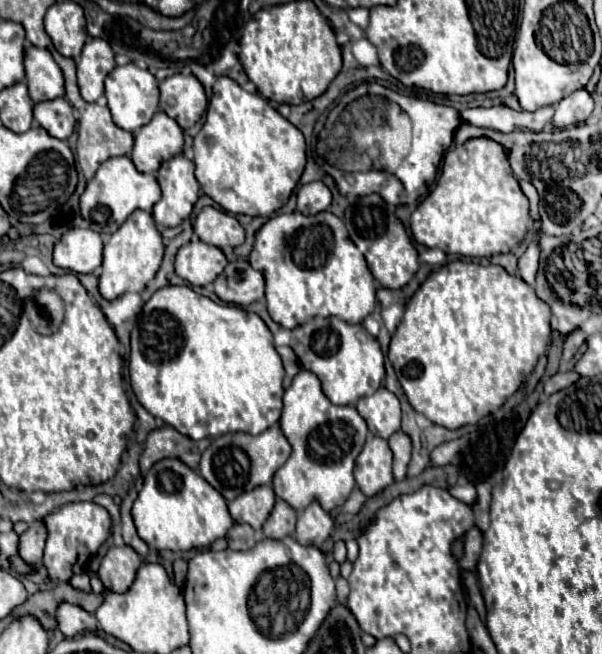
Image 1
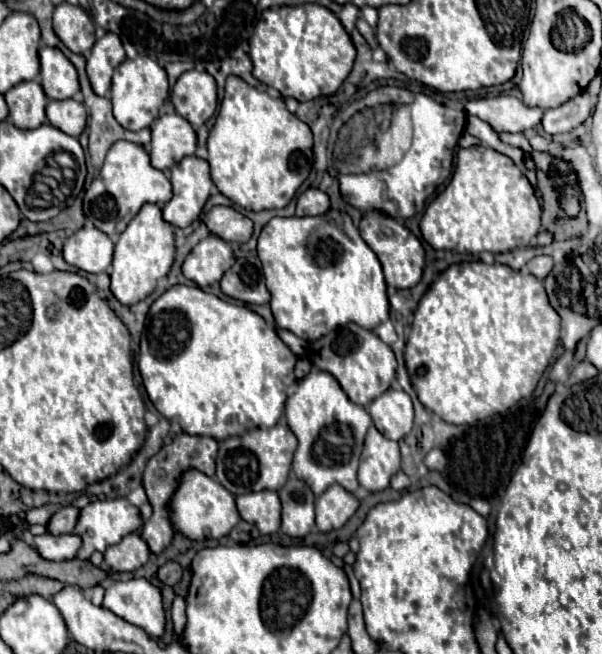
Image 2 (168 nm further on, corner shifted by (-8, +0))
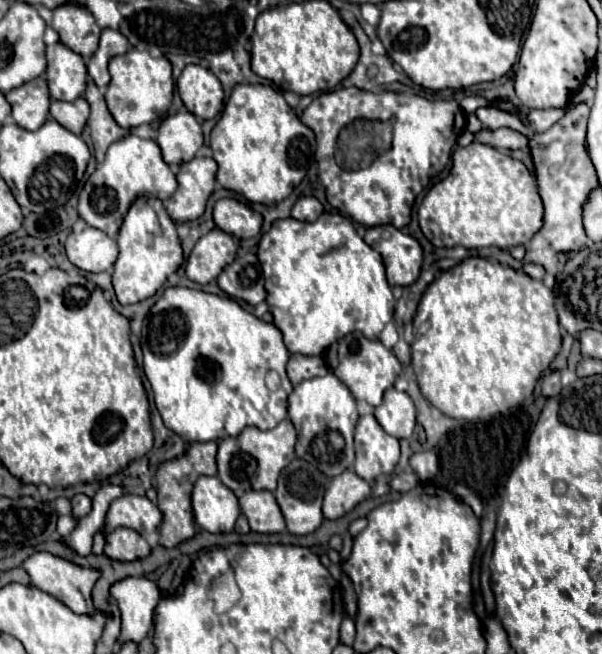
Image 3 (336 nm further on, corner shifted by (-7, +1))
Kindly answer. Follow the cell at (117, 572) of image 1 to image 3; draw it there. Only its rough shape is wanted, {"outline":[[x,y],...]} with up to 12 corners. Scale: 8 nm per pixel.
{"outline":[[118,527],[106,535],[104,553],[134,561],[150,545],[134,529]]}

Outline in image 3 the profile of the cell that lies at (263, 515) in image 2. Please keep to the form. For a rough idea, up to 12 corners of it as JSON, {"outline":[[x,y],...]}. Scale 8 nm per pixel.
{"outline":[[246,491],[240,507],[256,533],[286,529],[272,491]]}

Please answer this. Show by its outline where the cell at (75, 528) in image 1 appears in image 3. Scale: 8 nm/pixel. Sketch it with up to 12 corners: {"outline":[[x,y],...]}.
{"outline":[[148,497],[112,501],[106,533],[128,527],[146,537],[160,529],[162,511]]}

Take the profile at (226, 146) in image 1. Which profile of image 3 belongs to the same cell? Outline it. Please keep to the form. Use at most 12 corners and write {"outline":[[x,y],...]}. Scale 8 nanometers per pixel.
{"outline":[[236,85],[210,149],[250,203],[288,197],[316,139],[270,85]]}

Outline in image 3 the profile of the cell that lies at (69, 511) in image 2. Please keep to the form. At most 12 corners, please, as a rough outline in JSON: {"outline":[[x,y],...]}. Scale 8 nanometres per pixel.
{"outline":[[88,495],[72,497],[72,513],[82,519],[92,509]]}

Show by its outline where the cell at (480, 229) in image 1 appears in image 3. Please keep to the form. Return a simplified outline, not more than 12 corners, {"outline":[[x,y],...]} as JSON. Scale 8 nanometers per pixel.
{"outline":[[456,147],[418,207],[436,247],[526,245],[544,225],[524,163]]}

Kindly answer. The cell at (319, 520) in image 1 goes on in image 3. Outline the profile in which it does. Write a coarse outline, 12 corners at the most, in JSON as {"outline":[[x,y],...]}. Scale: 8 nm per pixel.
{"outline":[[354,471],[334,477],[324,495],[324,517],[338,519],[370,495]]}

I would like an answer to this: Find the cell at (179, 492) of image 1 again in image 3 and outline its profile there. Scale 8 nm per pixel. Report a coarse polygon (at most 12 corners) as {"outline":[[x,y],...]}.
{"outline":[[198,477],[192,509],[198,527],[230,533],[236,495],[218,477]]}

